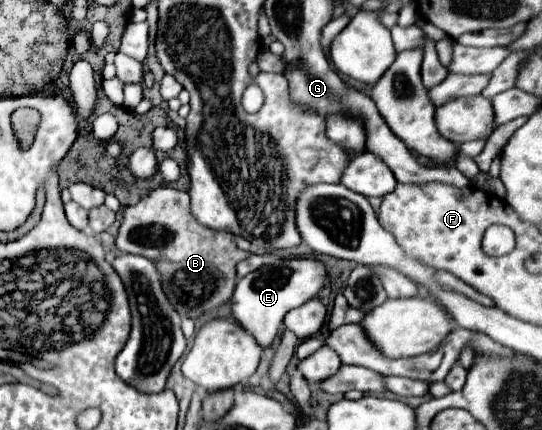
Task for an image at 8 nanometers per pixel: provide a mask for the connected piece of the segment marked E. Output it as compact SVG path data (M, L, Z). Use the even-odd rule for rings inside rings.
M276 259L238 279L232 295L232 317L248 329L262 347L268 347L282 329L282 317L290 309L314 299L324 289L326 277L328 269L318 259Z

